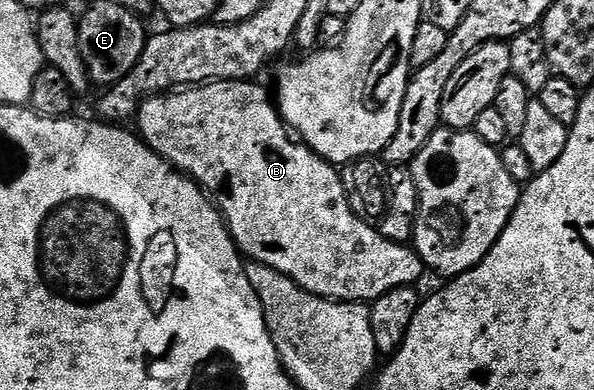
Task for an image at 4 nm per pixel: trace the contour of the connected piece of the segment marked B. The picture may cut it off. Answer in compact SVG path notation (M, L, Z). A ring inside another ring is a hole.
M258 81L245 82L205 82L176 88L170 92L160 92L143 100L142 106L137 111L138 133L141 135L147 147L155 150L165 161L171 163L180 174L190 176L200 186L211 190L223 190L223 195L217 198L217 205L226 221L235 242L239 245L240 254L246 256L251 262L260 262L263 266L269 266L289 276L302 290L307 290L319 298L330 298L336 302L361 302L370 304L376 298L385 296L393 288L402 286L415 286L418 278L425 274L425 267L410 245L402 242L394 242L384 236L382 229L376 228L364 218L358 218L351 211L351 205L347 199L347 193L343 187L340 171L330 162L326 162L319 154L316 154L310 146L304 144L298 137L293 136L282 116L279 114L278 105L267 95L263 86L258 86Z

